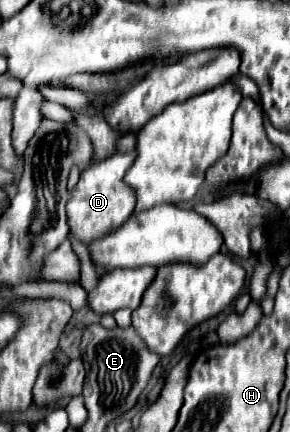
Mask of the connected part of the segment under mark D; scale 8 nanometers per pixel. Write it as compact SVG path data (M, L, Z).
M136 150L132 152L116 152L114 156L90 164L82 174L80 182L68 196L68 226L70 236L76 240L82 240L84 244L90 244L92 240L98 240L106 236L112 228L118 228L128 216L134 212L136 206L136 194L134 188L124 182L124 174L136 160Z

